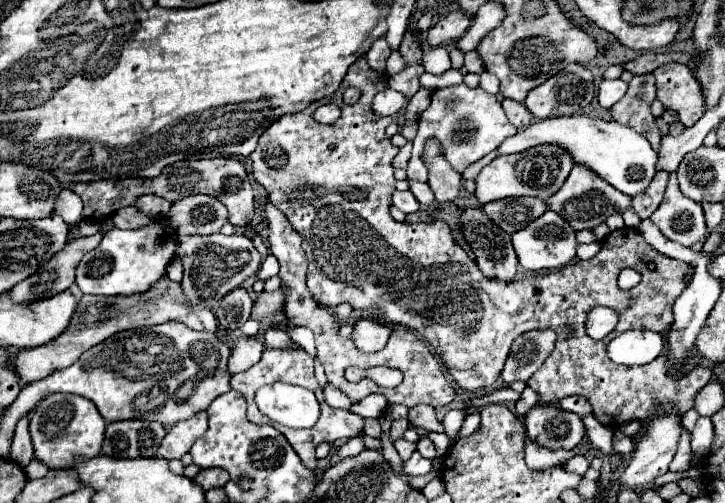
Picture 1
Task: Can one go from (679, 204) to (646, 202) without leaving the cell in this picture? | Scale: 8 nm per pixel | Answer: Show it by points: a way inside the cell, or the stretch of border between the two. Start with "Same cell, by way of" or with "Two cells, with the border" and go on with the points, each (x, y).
Two cells, with the border (650, 219), (650, 216), (652, 216), (652, 214), (658, 209), (658, 206), (660, 206), (660, 204), (662, 203), (664, 192), (666, 191), (669, 173)

